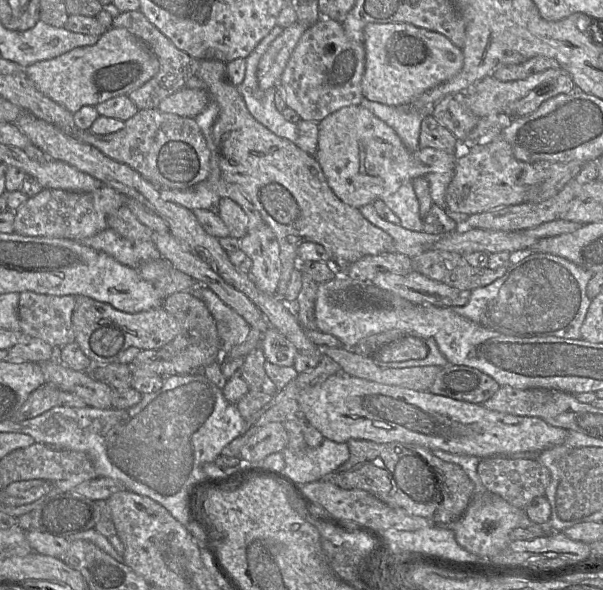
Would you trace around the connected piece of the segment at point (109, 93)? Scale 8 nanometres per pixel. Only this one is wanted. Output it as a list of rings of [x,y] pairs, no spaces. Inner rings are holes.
[[[111,27],[91,46],[74,48],[56,58],[24,68],[31,83],[71,113],[82,106],[96,106],[111,98],[129,95],[159,71],[159,60],[149,46],[123,27]]]

